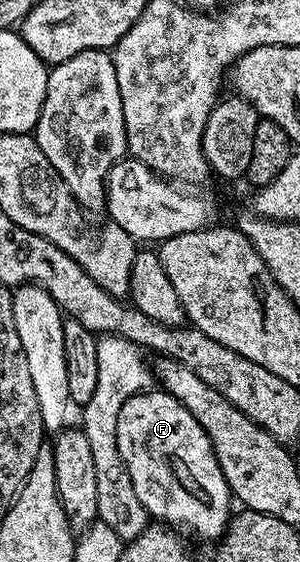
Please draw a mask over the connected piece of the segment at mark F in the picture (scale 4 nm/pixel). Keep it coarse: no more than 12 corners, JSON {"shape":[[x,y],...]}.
{"shape":[[163,388],[119,408],[150,519],[220,539],[231,495],[203,424]]}

